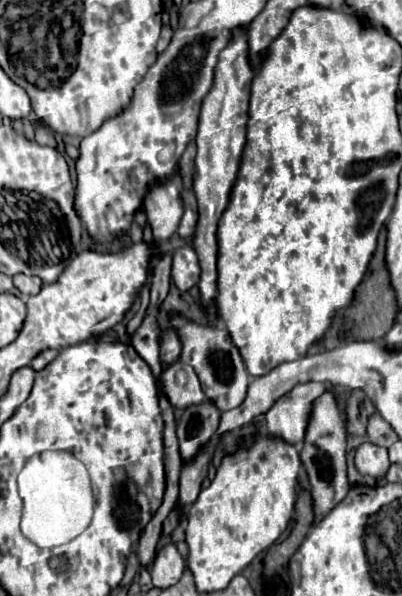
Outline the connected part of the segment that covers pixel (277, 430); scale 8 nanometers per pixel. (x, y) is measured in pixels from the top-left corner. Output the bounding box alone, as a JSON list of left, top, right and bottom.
[264,383,342,443]

